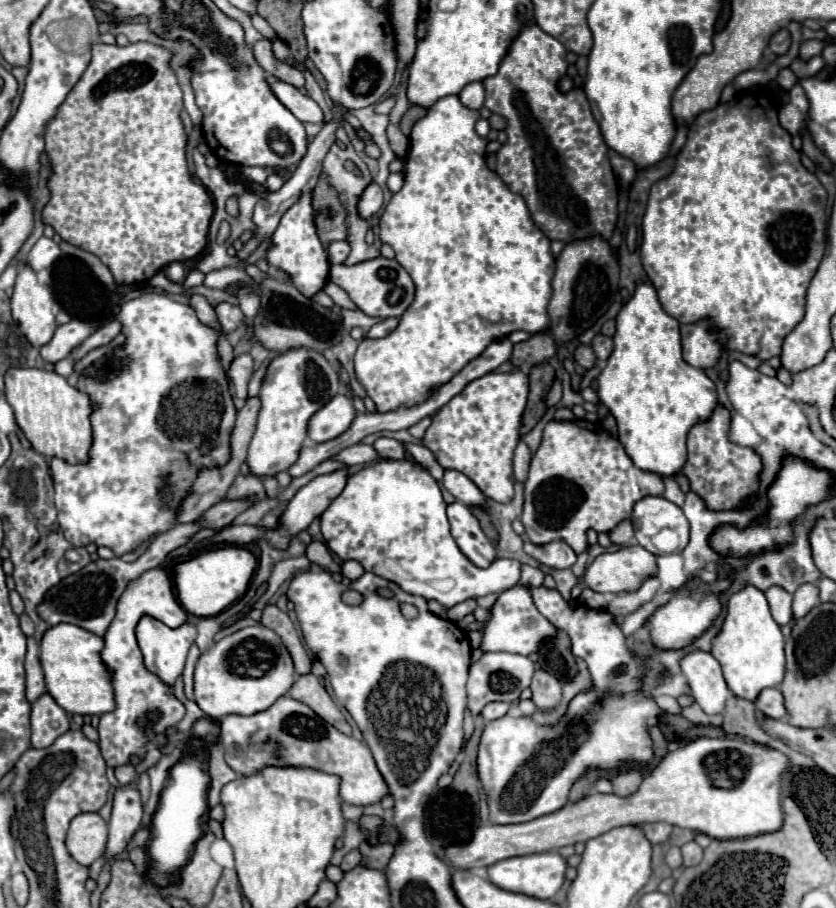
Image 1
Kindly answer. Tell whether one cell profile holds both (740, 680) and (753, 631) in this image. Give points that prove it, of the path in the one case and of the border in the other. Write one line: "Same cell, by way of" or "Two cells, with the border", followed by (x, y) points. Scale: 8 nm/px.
Same cell, by way of (748, 671)

